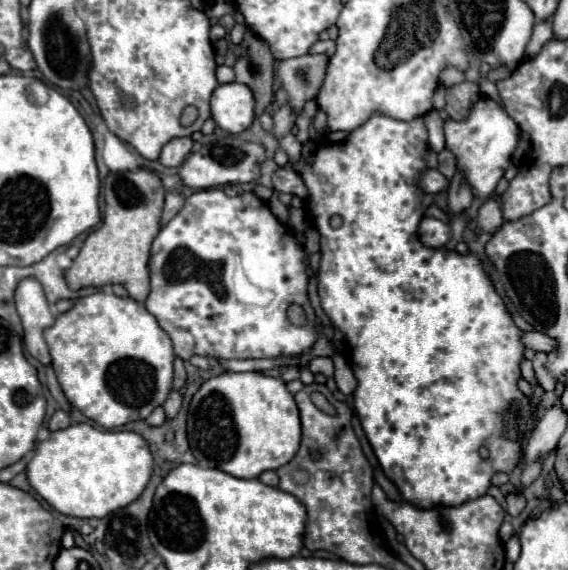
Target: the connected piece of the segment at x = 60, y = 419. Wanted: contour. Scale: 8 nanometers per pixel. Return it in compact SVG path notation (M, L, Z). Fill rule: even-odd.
M57 410L57 412L51 416L51 420L49 420L49 430L51 430L51 432L63 430L63 428L67 428L67 426L71 426L71 418L69 418L69 414L63 412L63 410Z

